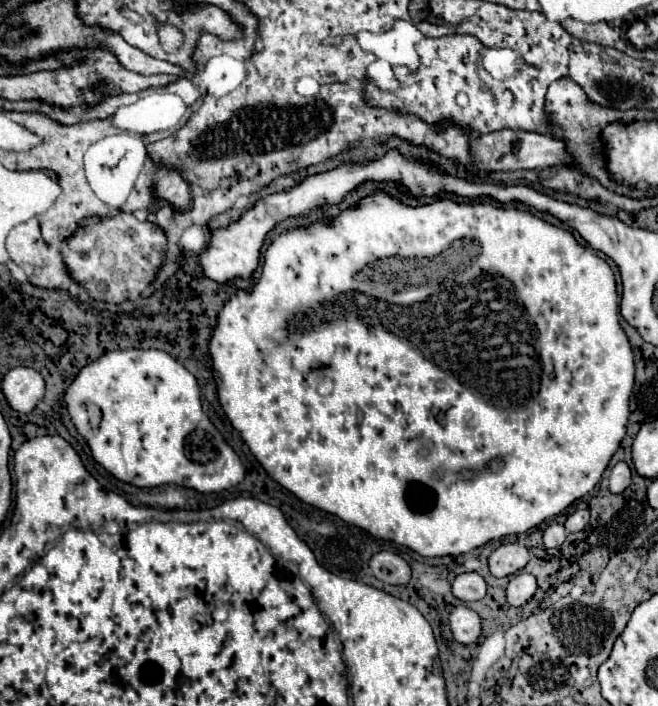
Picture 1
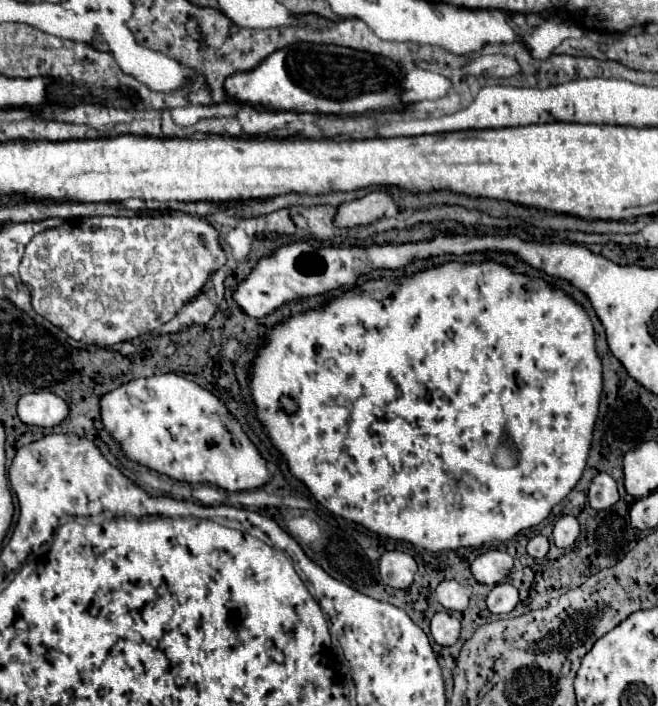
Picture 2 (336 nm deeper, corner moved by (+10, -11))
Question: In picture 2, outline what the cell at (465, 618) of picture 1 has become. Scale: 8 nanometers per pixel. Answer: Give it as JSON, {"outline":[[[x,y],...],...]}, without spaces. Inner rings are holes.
{"outline":[[[447,611],[435,613],[435,617],[431,619],[431,635],[433,635],[435,643],[439,643],[443,647],[455,645],[459,639],[459,631],[461,631],[459,621]]]}

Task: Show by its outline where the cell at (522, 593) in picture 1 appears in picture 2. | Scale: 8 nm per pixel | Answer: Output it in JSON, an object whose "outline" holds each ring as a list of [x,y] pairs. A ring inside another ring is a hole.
{"outline":[[[499,583],[487,595],[487,609],[495,615],[505,615],[513,611],[519,601],[519,591],[511,583]]]}

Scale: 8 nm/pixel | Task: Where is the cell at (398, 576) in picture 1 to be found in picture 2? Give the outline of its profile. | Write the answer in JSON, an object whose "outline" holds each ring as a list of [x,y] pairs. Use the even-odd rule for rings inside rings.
{"outline":[[[387,551],[379,561],[381,581],[395,589],[407,589],[413,583],[413,575],[417,571],[417,563],[411,555],[401,551]]]}

